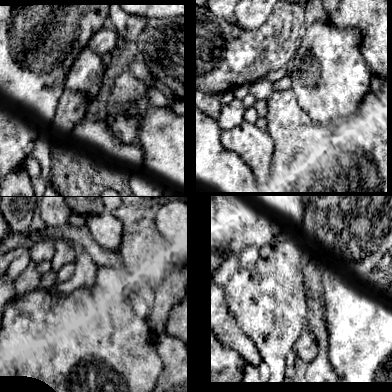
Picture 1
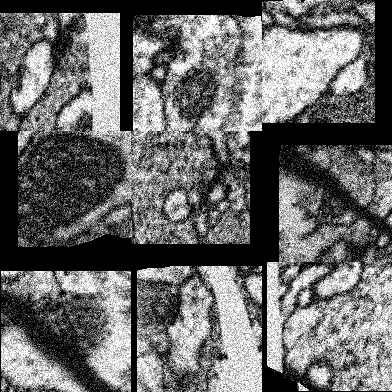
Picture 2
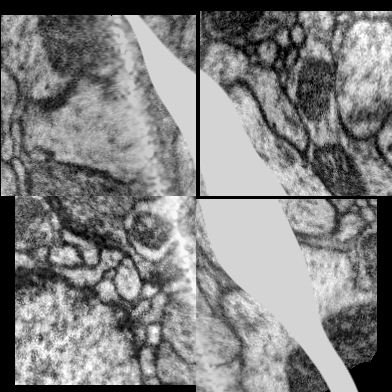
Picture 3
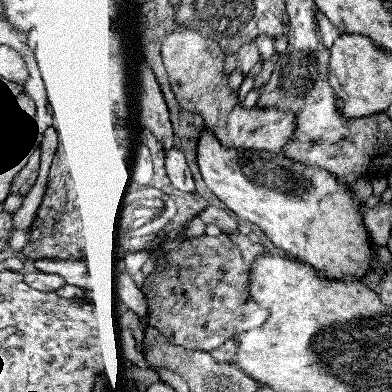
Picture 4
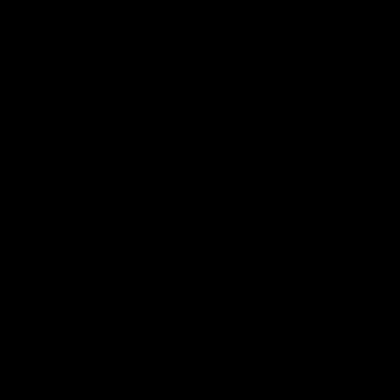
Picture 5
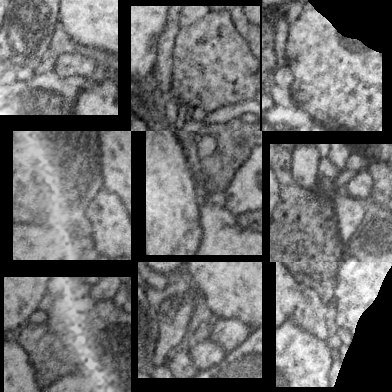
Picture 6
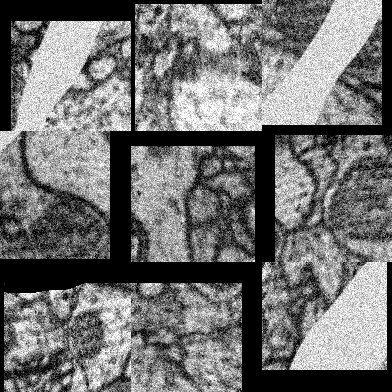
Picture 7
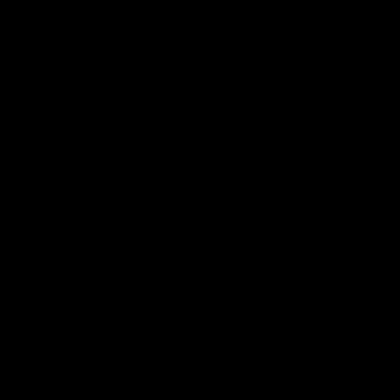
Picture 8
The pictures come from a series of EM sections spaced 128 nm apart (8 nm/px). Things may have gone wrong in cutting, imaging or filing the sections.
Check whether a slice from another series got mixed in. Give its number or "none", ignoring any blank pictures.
none

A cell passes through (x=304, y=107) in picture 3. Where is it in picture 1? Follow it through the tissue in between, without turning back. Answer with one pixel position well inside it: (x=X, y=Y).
(x=344, y=187)

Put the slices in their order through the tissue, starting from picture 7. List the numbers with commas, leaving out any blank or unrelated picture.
7, 1, 6, 3, 4, 2

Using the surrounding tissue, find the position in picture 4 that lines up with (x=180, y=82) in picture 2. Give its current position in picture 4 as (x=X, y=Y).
(x=318, y=45)

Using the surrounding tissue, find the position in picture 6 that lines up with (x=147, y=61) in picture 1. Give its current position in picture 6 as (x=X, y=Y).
(x=158, y=328)

